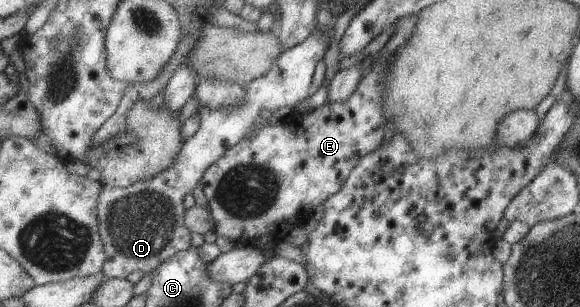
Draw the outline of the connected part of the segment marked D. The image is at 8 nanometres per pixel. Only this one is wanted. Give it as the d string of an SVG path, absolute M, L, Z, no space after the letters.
M323 32L311 33L301 44L282 51L263 76L243 87L245 98L237 106L211 110L198 104L195 114L200 123L196 132L182 144L173 162L151 180L112 189L101 187L95 210L105 255L100 272L105 279L125 278L133 270L147 274L167 258L171 258L175 252L181 252L190 246L189 238L192 233L184 224L183 196L195 188L210 164L245 136L261 110L293 107L310 96L315 64L325 56L329 43L329 38Z

